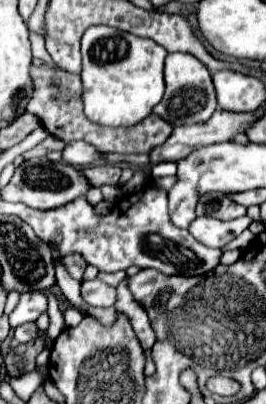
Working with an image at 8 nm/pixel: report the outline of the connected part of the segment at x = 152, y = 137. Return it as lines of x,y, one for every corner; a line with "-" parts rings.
43,63
41,67
33,65
31,67
31,81
33,81
33,95
27,103
27,111
37,115
41,125
45,127
45,131
55,135
57,139
61,139
65,145
73,143
73,141
85,141
101,153
125,153
125,155
127,153
149,153
151,149
163,145
163,141
167,141
167,137
173,131
173,127
167,121
163,121
161,117
157,117
155,113
149,115
139,125
133,125
131,129
103,127
103,125
91,123
83,115
83,103
81,103
83,87
81,87
79,75
69,73
57,65
55,67
49,67
47,63

